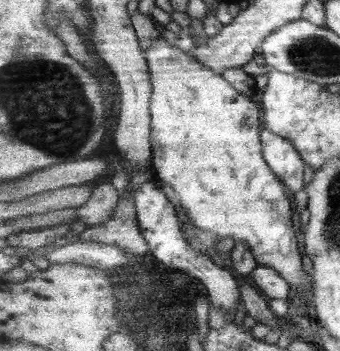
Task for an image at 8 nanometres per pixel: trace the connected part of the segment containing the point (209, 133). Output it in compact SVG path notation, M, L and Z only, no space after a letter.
M161 36L146 47L144 58L151 66L152 73L151 143L156 180L171 185L190 222L199 230L213 232L220 239L232 238L235 243L243 242L254 253L258 264L277 270L294 288L294 293L303 294L303 307L314 318L313 270L304 270L304 254L300 240L296 244L298 232L292 222L294 205L286 194L286 185L263 155L260 131L263 123L260 118L264 110L259 102L242 94L222 75L198 63L190 52L170 46Z

